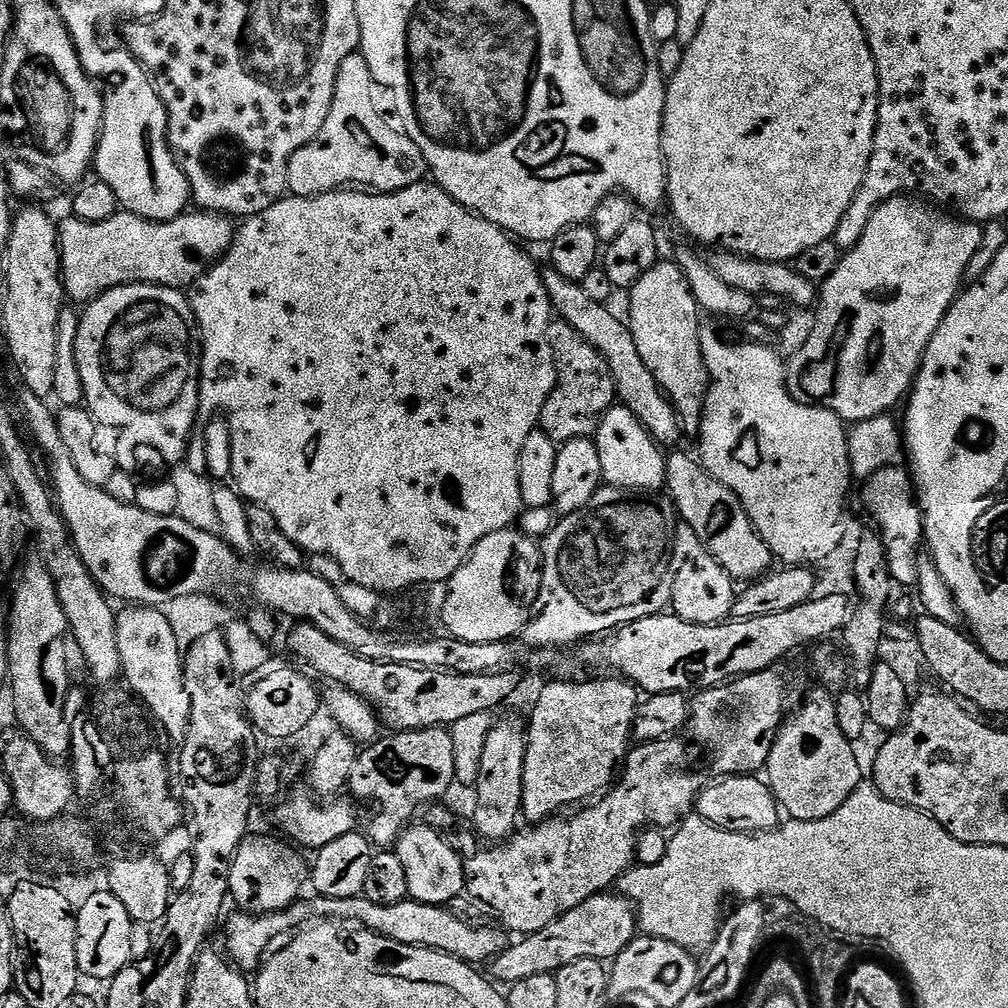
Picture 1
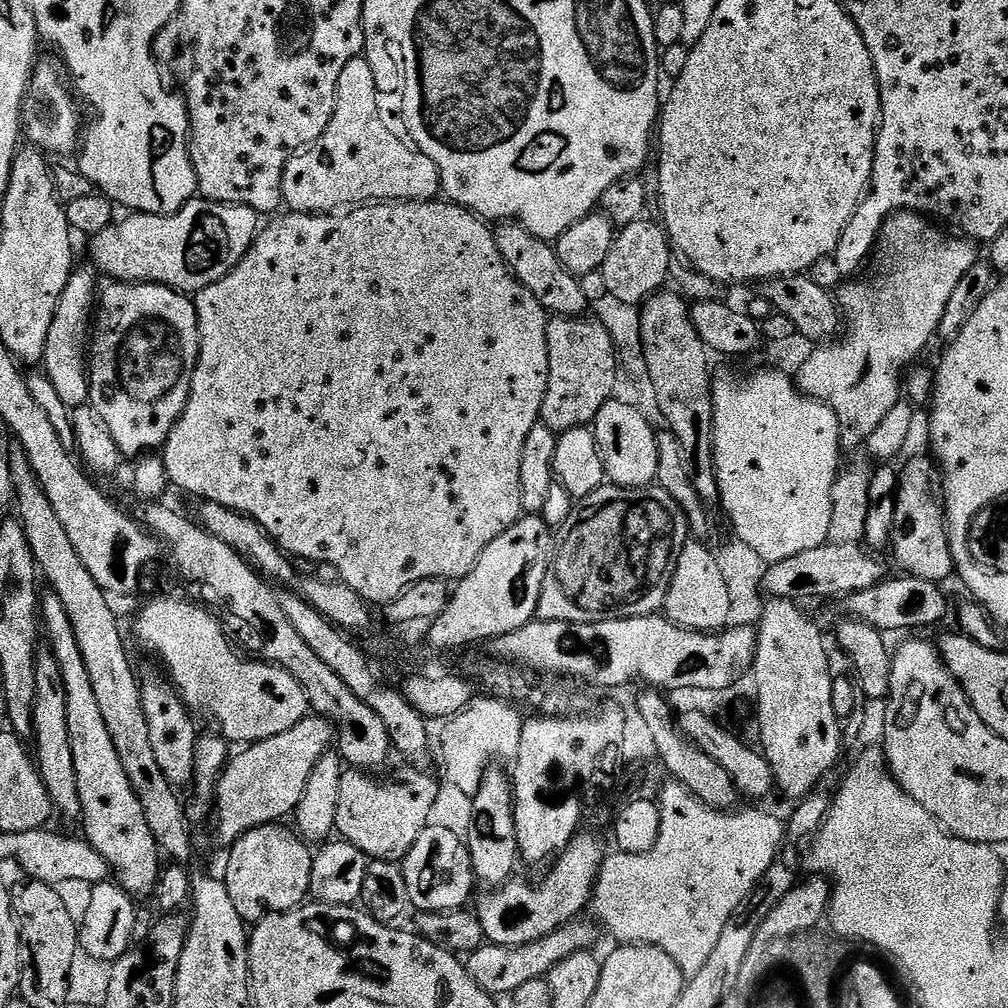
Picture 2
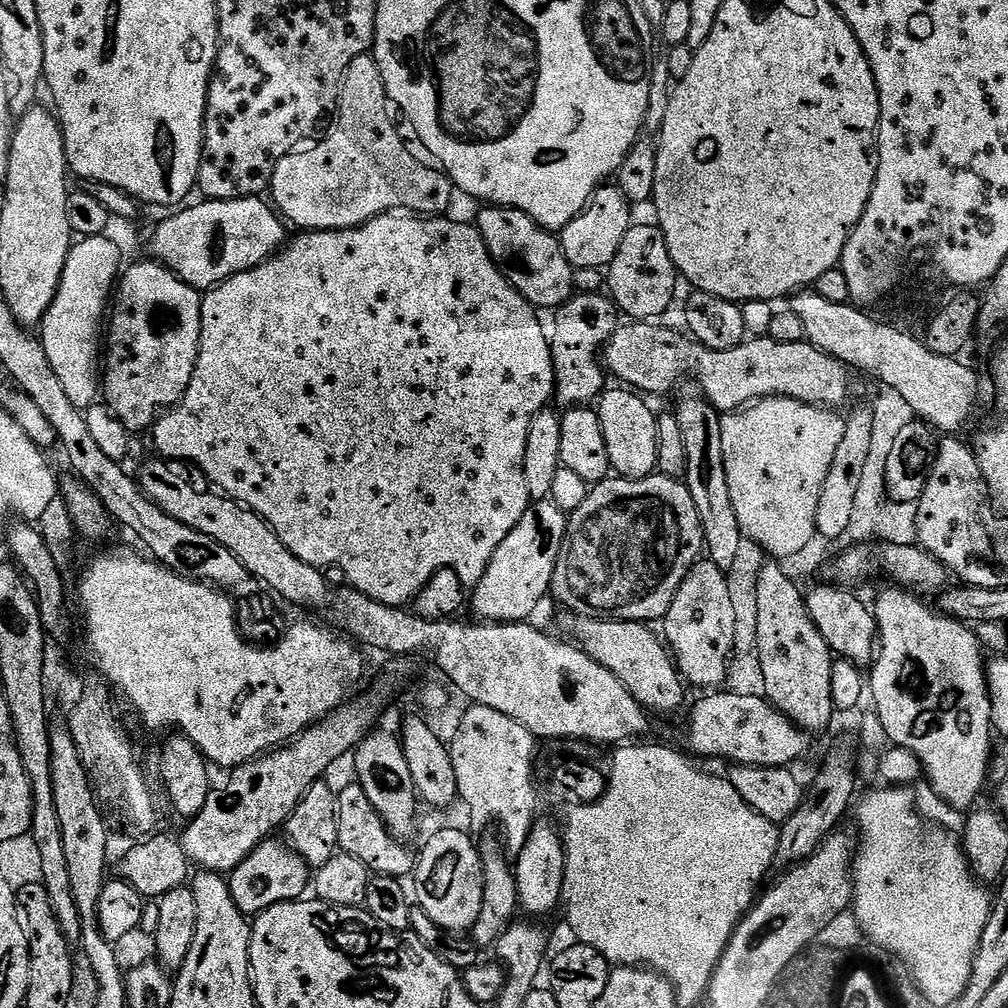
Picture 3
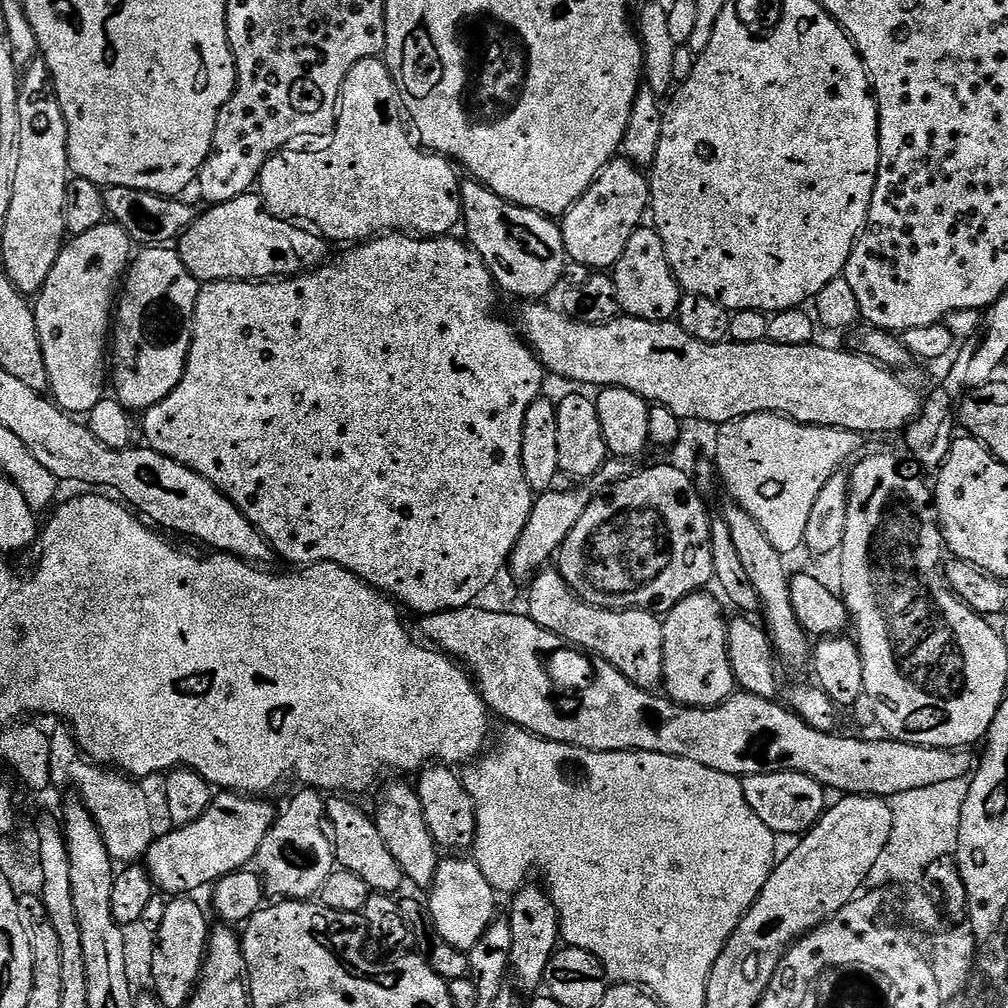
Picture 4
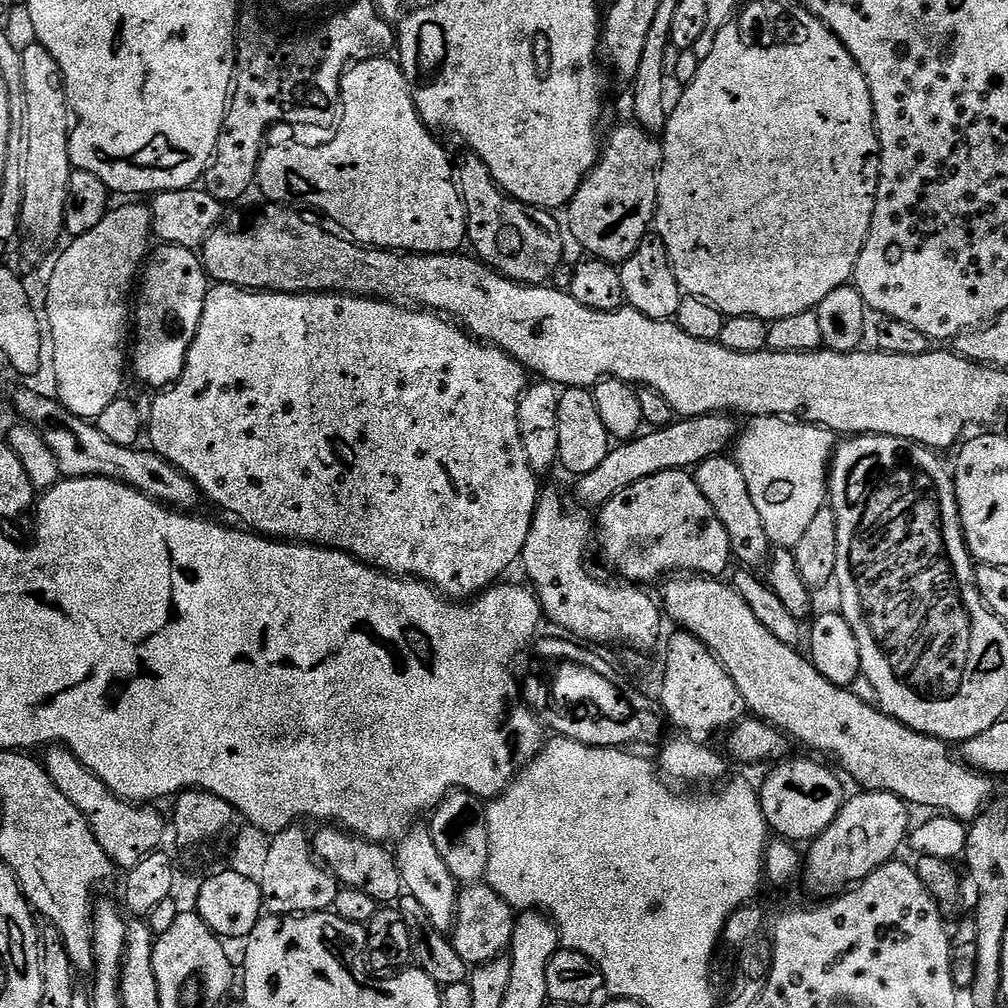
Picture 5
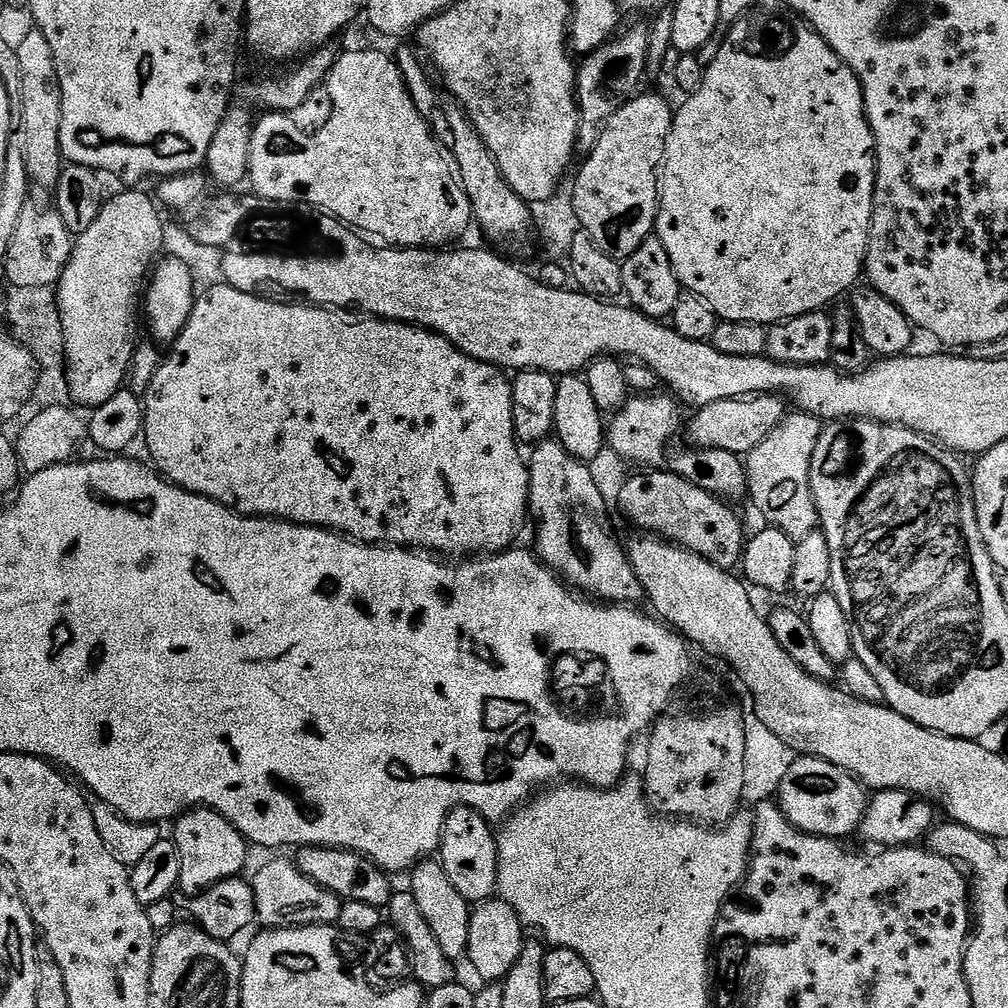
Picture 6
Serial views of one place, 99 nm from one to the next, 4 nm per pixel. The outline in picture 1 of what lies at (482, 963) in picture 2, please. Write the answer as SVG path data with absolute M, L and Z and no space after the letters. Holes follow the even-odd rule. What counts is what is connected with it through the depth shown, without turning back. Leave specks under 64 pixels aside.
M612 890L593 892L548 926L542 926L542 930L527 933L517 939L520 940L517 944L509 948L507 945L497 953L490 964L491 979L501 985L511 986L534 974L555 974L572 960L611 961L630 941L636 939L637 928L638 921L631 900L624 899L623 895Z

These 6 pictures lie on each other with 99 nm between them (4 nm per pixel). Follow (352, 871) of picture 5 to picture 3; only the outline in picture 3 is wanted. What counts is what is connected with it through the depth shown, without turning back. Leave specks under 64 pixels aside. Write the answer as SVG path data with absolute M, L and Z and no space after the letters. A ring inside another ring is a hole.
M349 782L344 789L336 792L336 825L338 826L338 848L343 855L358 858L368 868L369 873L377 876L397 878L411 877L416 870L416 856L388 832L378 810L370 806L370 798L355 782Z

